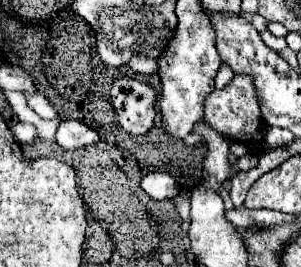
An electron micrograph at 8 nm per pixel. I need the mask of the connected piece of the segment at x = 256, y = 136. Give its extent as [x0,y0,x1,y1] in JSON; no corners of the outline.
[204,76,266,150]

